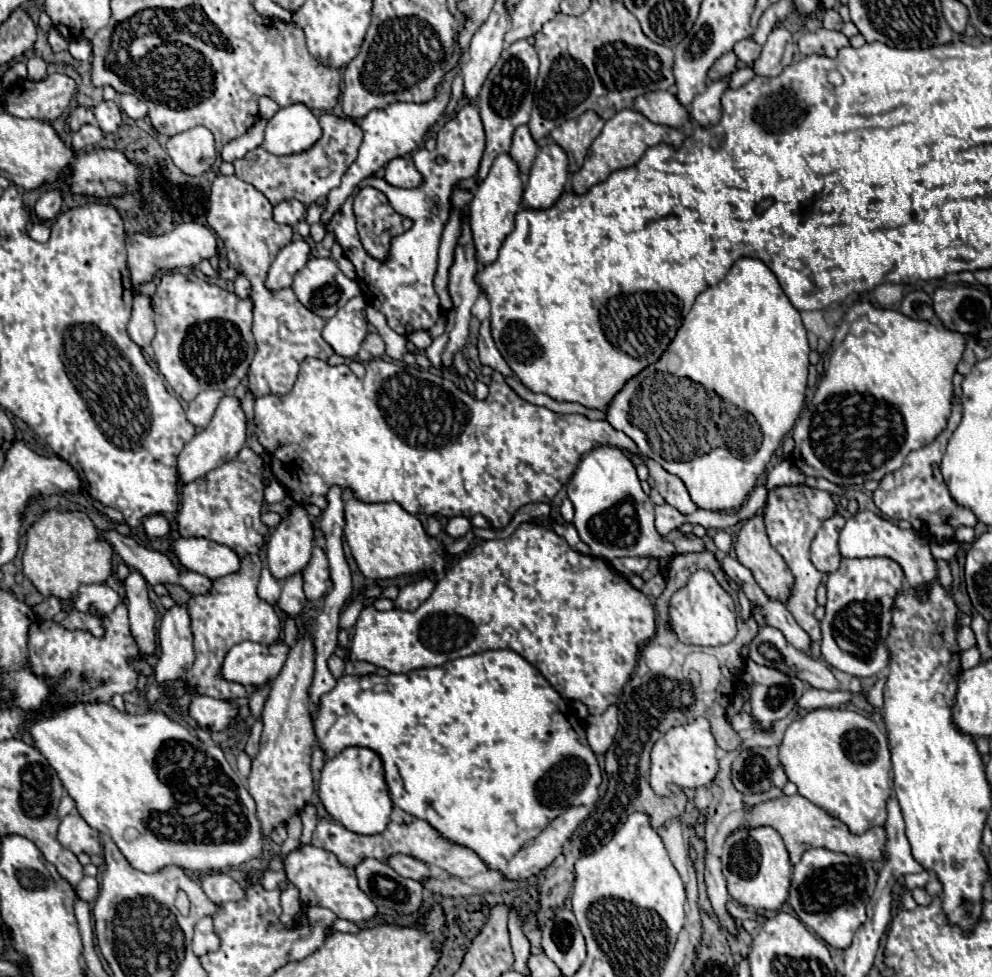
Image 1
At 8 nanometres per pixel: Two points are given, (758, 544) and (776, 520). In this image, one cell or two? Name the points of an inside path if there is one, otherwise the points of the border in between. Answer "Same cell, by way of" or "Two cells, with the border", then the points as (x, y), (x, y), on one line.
Two cells, with the border (763, 517), (766, 533), (772, 547), (784, 558), (784, 561), (788, 564), (795, 577), (790, 599), (785, 604)

